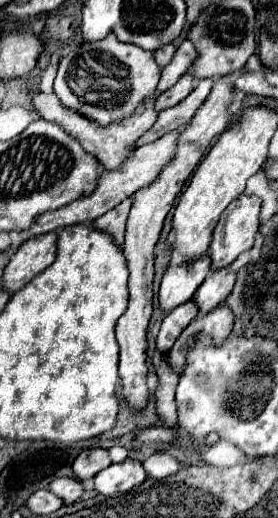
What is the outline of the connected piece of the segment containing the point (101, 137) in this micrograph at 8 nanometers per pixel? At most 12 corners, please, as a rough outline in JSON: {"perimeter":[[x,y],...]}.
{"perimeter":[[37,94],[41,118],[77,136],[89,154],[117,170],[139,136],[157,122],[145,108],[101,126],[65,108],[55,94]]}

